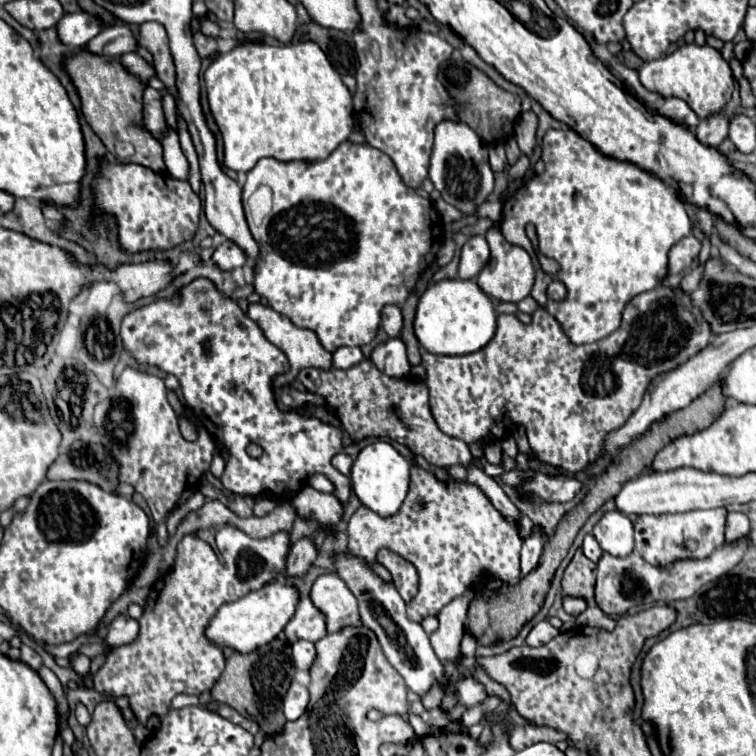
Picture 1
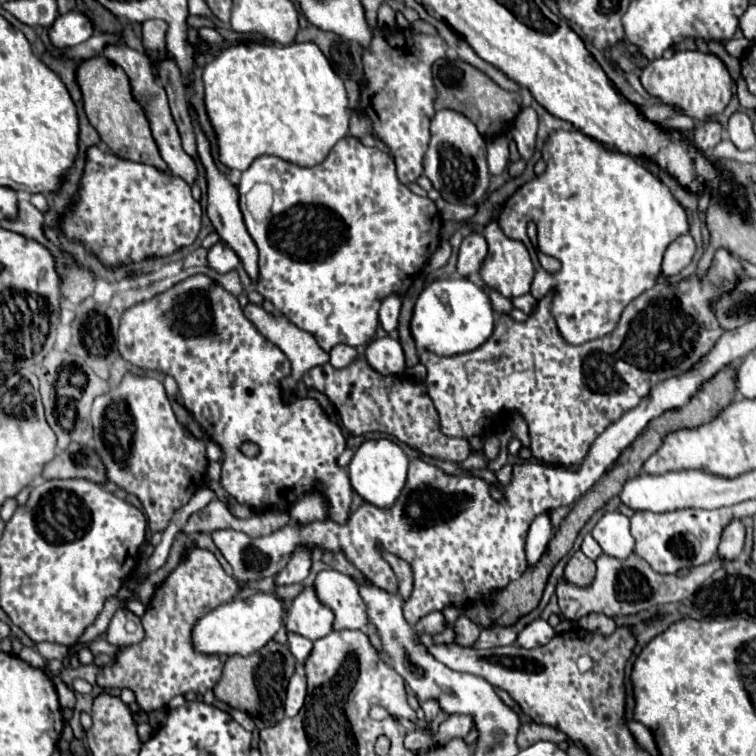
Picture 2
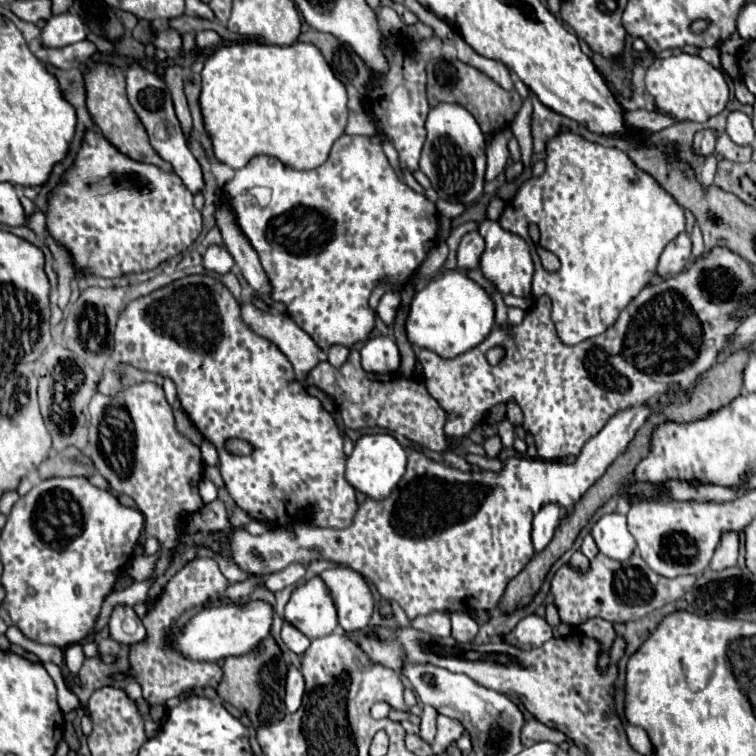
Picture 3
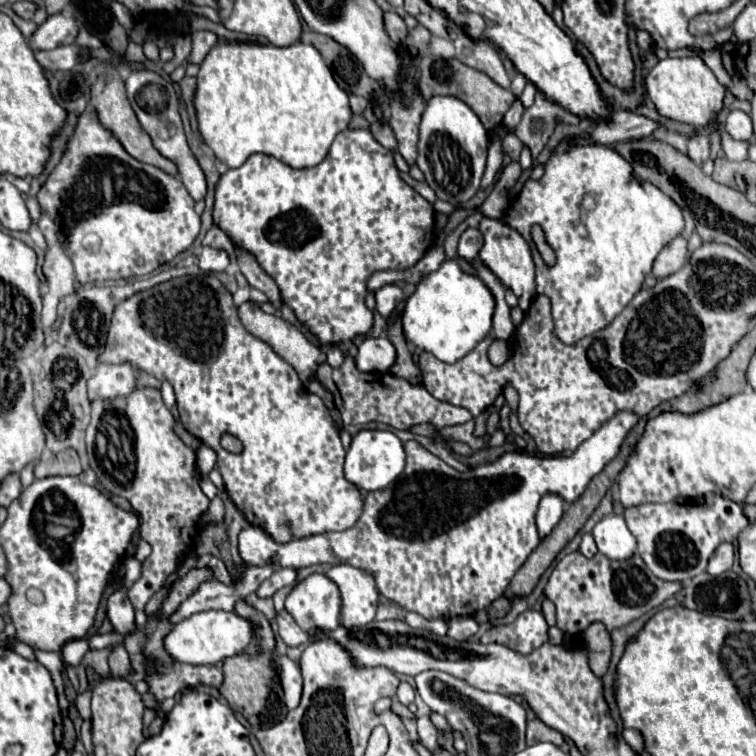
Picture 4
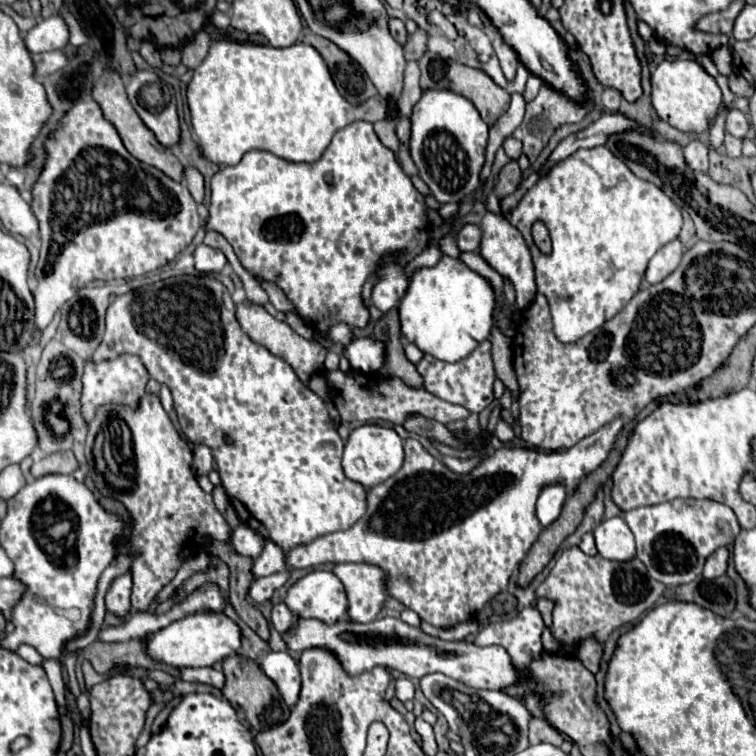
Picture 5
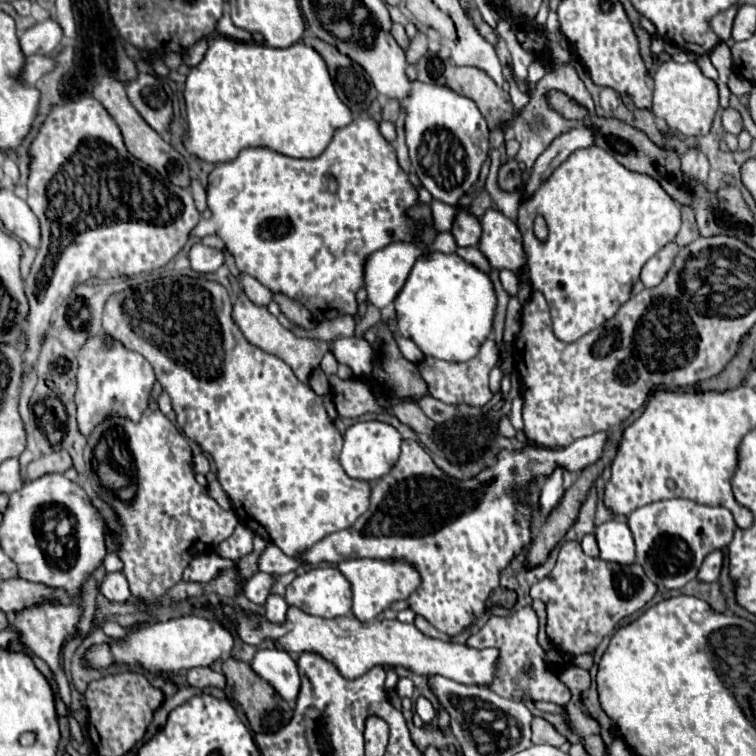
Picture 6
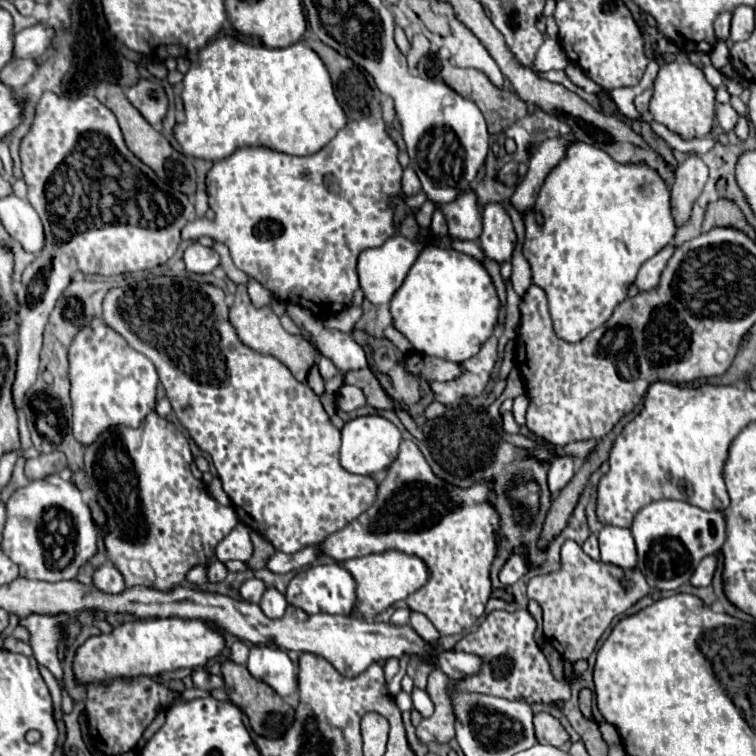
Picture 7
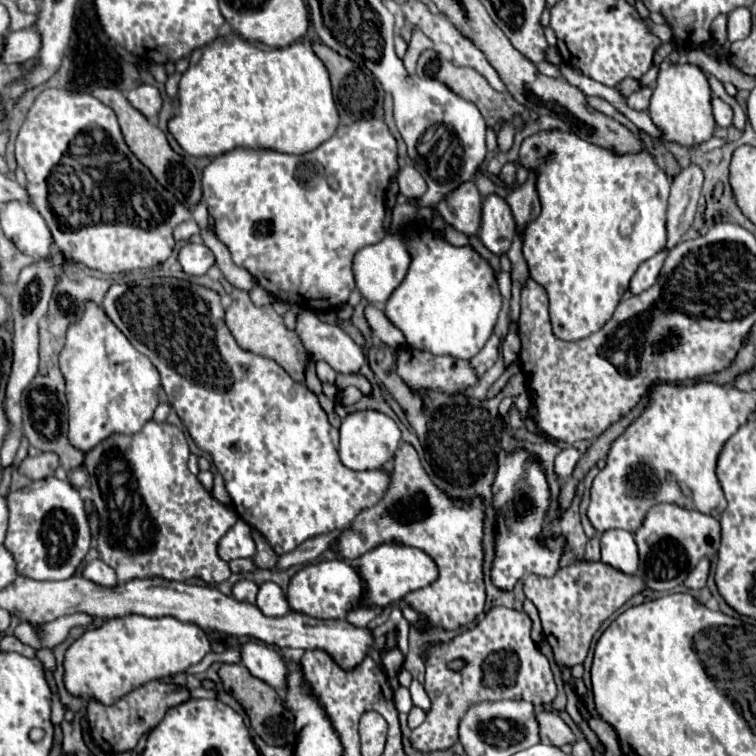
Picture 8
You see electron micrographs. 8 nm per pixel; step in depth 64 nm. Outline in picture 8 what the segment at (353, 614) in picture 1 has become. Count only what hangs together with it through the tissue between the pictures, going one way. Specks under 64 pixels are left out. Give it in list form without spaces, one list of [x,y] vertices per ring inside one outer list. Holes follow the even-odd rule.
[[[382,544],[378,548],[354,558],[350,562],[350,566],[366,582],[362,608],[372,608],[372,606],[384,608],[392,602],[402,600],[408,592],[420,590],[438,578],[438,568],[430,556],[426,556],[418,548],[408,548],[408,546],[400,546],[400,544]]]

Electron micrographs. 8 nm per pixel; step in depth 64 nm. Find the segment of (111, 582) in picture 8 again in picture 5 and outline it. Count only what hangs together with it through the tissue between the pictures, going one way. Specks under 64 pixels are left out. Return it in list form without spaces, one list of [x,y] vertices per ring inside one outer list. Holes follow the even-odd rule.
[[[126,572],[112,580],[108,594],[106,594],[106,610],[118,616],[120,620],[128,620],[132,612],[130,588],[132,588],[132,572]]]

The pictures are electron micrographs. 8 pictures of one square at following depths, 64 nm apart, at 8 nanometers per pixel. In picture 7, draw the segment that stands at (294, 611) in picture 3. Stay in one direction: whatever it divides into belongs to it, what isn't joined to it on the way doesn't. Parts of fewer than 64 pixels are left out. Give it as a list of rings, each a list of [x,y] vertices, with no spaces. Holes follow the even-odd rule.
[[[326,564],[312,566],[300,574],[296,574],[286,590],[286,600],[292,606],[302,608],[308,614],[342,614],[350,616],[356,602],[356,584],[352,576],[342,568],[342,564]]]

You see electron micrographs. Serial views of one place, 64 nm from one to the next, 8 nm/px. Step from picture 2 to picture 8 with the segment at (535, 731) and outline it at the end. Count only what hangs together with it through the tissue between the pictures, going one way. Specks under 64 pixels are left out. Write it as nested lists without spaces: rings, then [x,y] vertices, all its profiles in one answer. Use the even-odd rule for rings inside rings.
[[[540,712],[536,716],[538,724],[540,724],[540,742],[542,744],[552,744],[552,746],[564,746],[564,744],[572,744],[574,742],[574,734],[572,730],[562,722],[562,718],[558,714],[552,712]]]

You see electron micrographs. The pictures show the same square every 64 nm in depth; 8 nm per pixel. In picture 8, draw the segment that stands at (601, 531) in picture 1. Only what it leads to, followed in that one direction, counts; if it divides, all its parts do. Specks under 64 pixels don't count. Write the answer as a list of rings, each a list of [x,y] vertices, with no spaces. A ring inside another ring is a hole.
[[[608,530],[600,536],[600,542],[602,542],[602,562],[626,574],[636,574],[638,552],[632,532]]]

